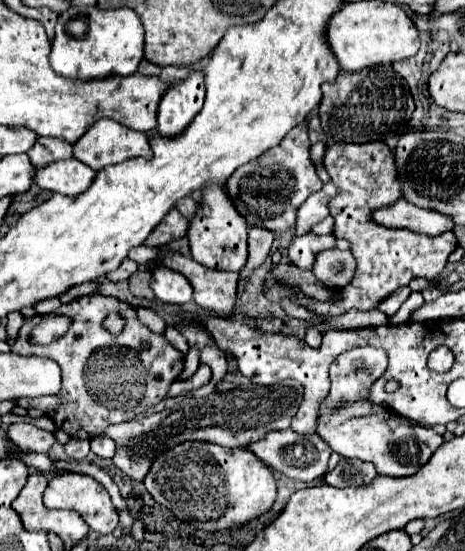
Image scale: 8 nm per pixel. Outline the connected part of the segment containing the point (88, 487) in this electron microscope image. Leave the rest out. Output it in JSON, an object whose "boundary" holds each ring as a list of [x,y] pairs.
{"boundary":[[[82,473],[56,475],[44,491],[44,505],[48,509],[72,509],[72,511],[80,513],[80,517],[88,523],[88,527],[96,533],[102,533],[102,535],[112,533],[118,525],[118,511],[112,505],[110,495],[104,489],[104,485],[88,475],[82,475]]]}

